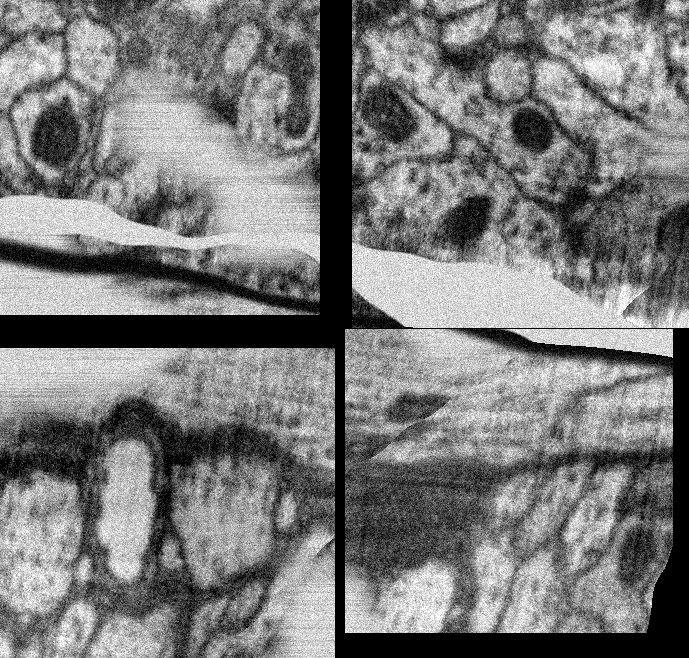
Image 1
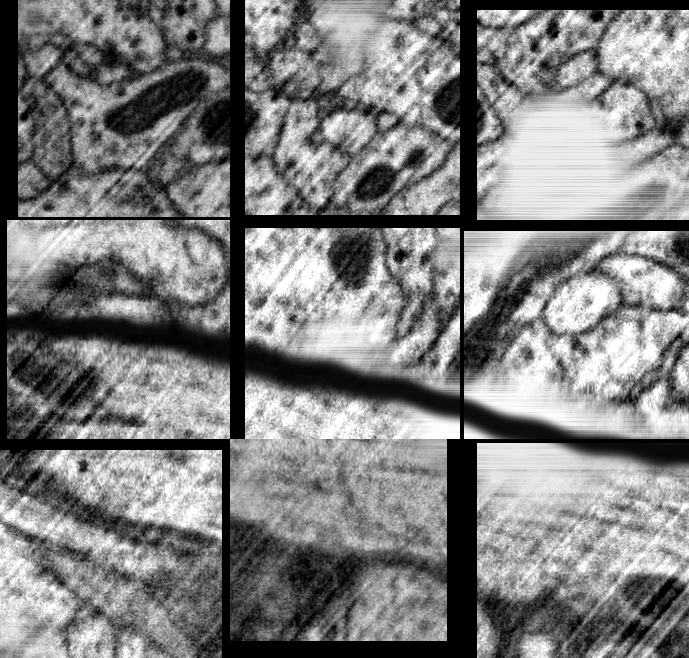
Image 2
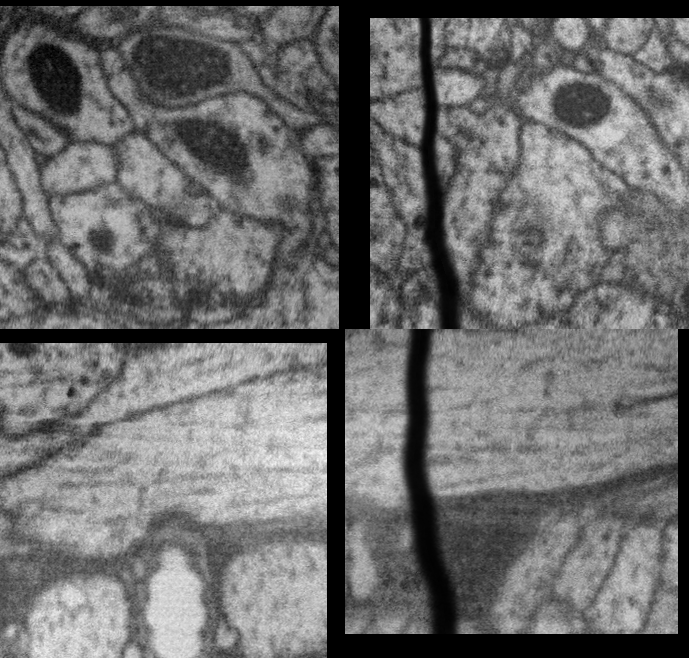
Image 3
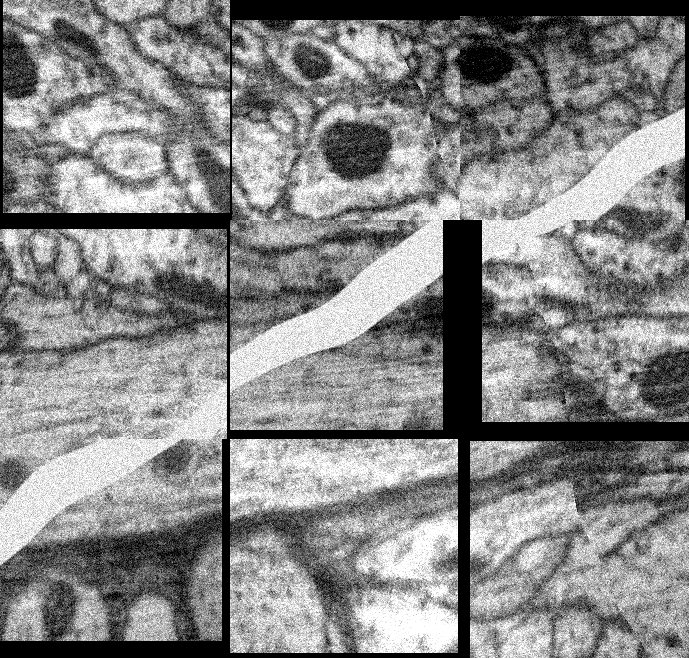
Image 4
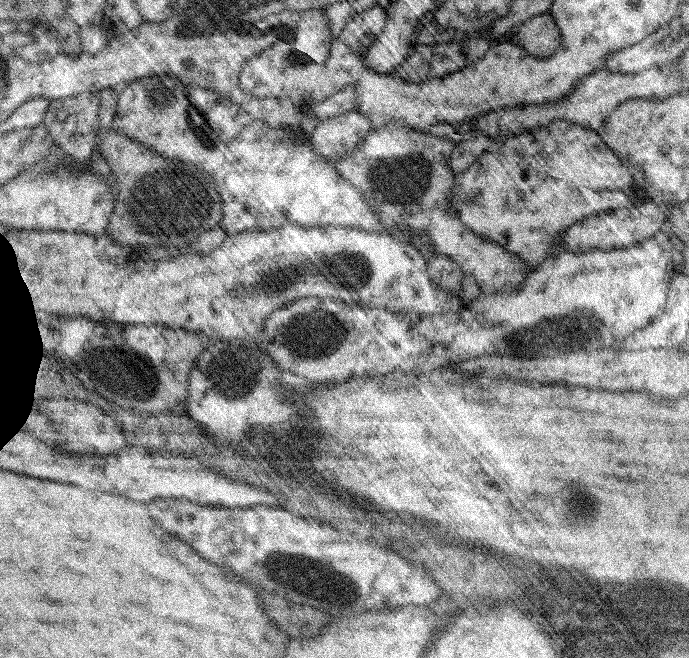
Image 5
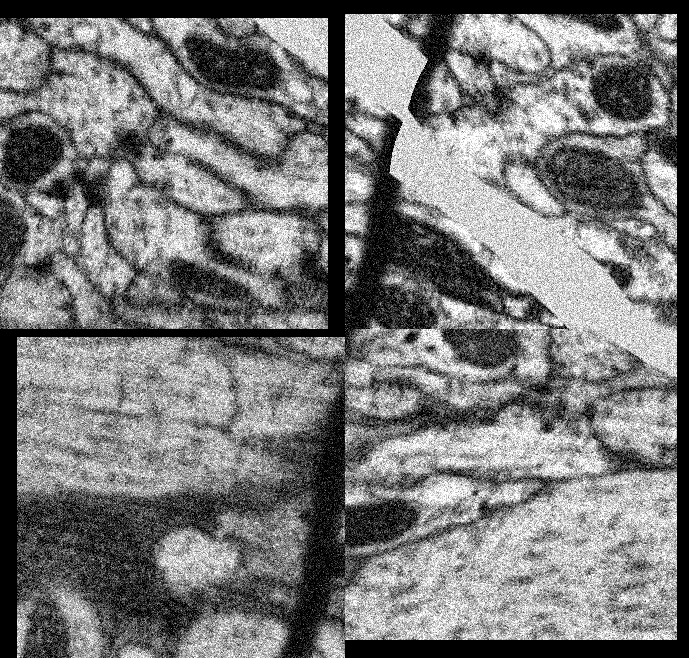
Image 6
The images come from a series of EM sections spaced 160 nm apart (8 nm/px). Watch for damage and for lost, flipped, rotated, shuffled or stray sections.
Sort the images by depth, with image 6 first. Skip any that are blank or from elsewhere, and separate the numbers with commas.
6, 5, 4, 2, 3, 1

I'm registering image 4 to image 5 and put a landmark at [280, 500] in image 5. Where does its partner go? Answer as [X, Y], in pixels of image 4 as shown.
[486, 482]

